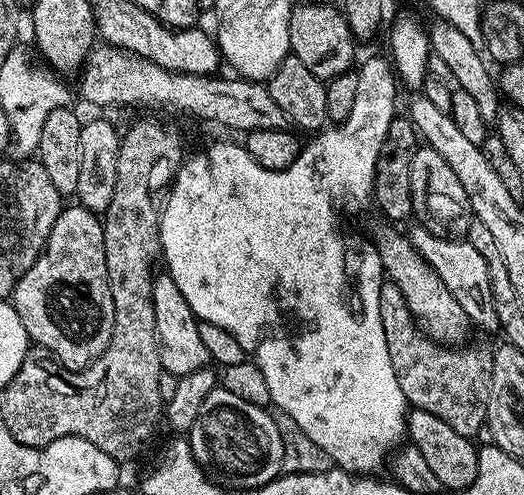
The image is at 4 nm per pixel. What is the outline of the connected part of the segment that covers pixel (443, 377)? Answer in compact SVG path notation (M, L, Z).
M389 280L381 288L381 328L385 328L385 344L389 344L389 360L393 360L393 372L397 372L397 384L401 384L408 403L416 410L433 412L453 432L474 439L487 420L492 351L452 348L434 342L416 326L415 317L407 311L405 296Z

